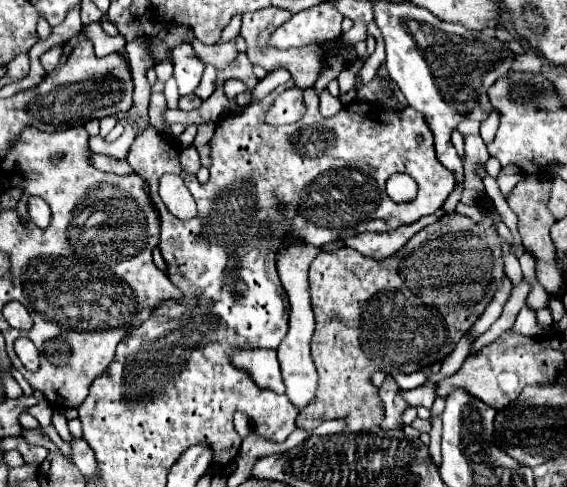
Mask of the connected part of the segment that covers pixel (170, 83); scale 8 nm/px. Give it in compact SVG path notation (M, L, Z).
M171 77L167 80L164 88L164 95L169 109L178 109L178 101L180 98L175 78Z

